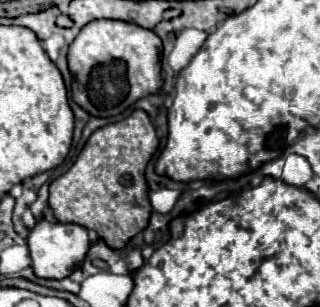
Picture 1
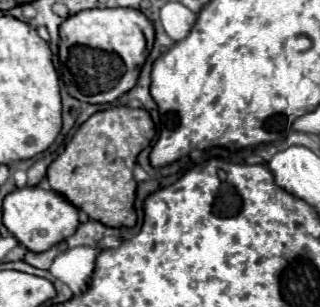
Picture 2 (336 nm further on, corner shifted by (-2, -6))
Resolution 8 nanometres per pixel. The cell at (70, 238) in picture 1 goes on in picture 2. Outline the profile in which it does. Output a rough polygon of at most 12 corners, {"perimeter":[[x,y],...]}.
{"perimeter":[[16,189],[4,225],[32,253],[72,237],[78,209],[54,191]]}

